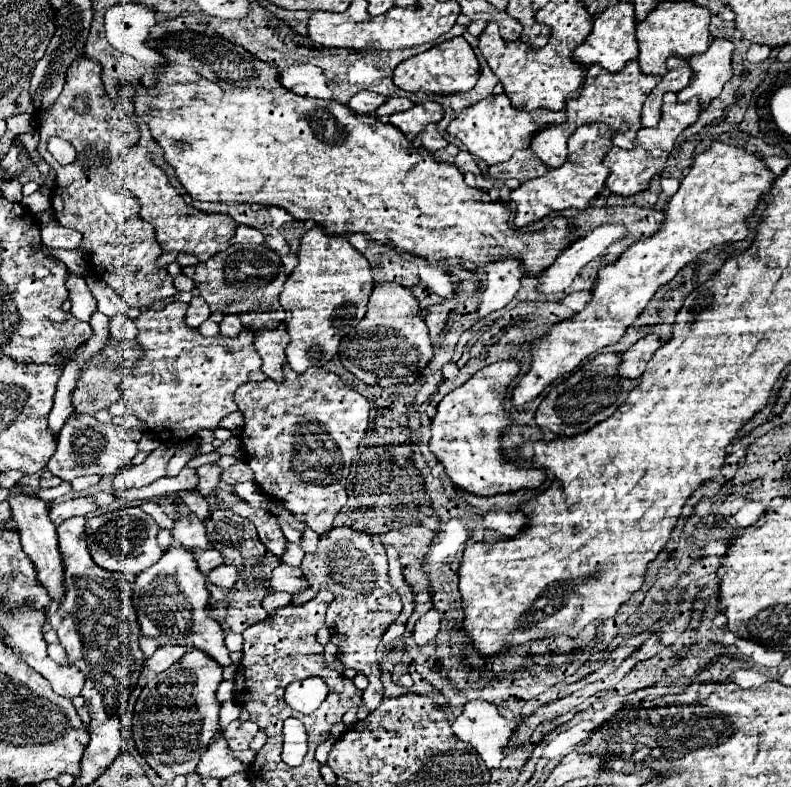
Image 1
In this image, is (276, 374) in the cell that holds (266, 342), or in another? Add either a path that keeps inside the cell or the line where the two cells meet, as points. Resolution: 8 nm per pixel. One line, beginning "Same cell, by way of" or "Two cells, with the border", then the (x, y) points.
Same cell, by way of (273, 356)

